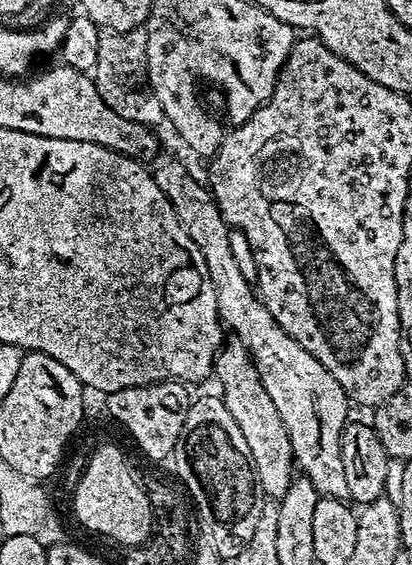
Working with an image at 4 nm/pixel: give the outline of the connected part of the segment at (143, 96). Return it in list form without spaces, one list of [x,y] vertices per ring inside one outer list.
[[[145,28],[133,29],[133,31],[126,33],[103,34],[97,55],[97,67],[94,72],[95,85],[106,105],[112,107],[118,115],[123,116],[124,119],[132,119],[133,122],[138,122],[141,125],[158,127],[158,124],[165,122],[160,101],[150,90],[143,89],[143,91],[139,91],[138,89],[140,83],[143,84],[146,75],[146,57],[147,33]]]

